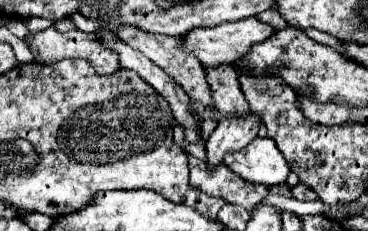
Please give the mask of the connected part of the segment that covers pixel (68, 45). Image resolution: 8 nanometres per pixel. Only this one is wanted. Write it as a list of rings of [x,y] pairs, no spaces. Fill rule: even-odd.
[[[49,27],[45,31],[31,31],[23,41],[33,53],[37,53],[37,61],[41,63],[57,63],[61,59],[79,57],[89,61],[99,75],[109,75],[119,71],[121,65],[117,53],[103,49],[97,43],[97,39],[99,35],[95,33],[85,35],[79,29],[57,33],[53,27]]]

